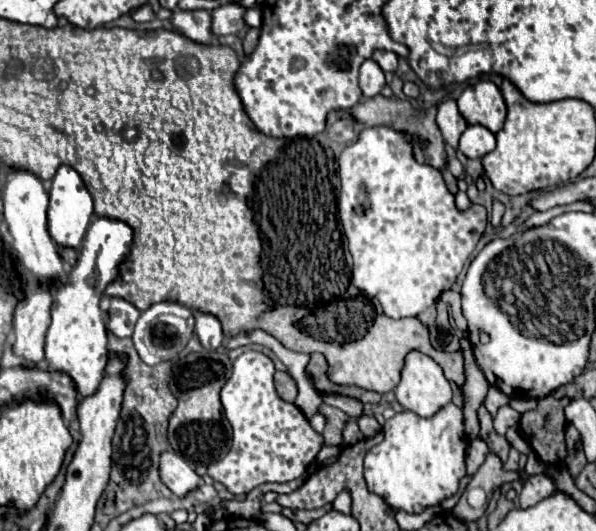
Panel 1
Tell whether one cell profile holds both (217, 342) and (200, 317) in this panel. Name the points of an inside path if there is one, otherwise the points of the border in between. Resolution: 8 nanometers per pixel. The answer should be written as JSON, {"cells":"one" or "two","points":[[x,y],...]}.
{"cells":"one","points":[[217,336]]}

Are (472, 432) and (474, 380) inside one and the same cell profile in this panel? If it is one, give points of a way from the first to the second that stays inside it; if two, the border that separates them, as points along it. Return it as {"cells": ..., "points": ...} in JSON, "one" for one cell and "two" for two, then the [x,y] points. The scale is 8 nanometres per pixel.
{"cells":"one","points":[[472,418]]}

